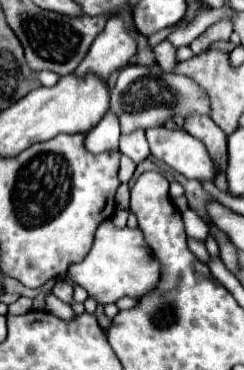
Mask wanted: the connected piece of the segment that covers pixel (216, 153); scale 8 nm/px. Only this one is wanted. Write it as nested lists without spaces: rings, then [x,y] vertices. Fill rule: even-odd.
[[[200,115],[186,117],[184,129],[192,137],[200,139],[206,145],[206,149],[208,149],[214,165],[218,167],[216,187],[220,191],[228,191],[228,181],[226,181],[226,173],[224,173],[224,167],[228,163],[228,149],[226,149],[226,139],[228,137],[226,137],[226,133],[210,117],[200,117]]]

